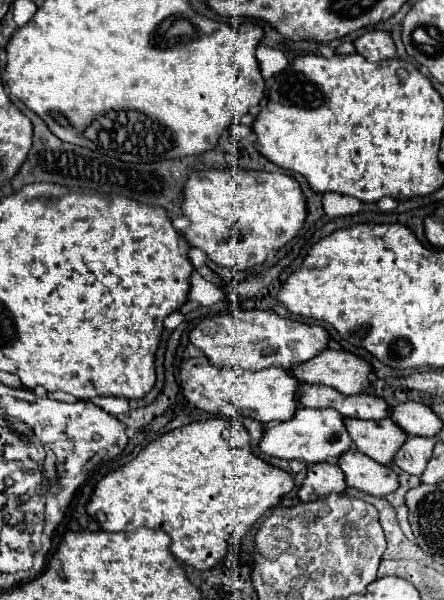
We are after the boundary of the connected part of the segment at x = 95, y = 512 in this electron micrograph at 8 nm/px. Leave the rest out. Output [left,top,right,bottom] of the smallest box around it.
[86,418,294,570]

